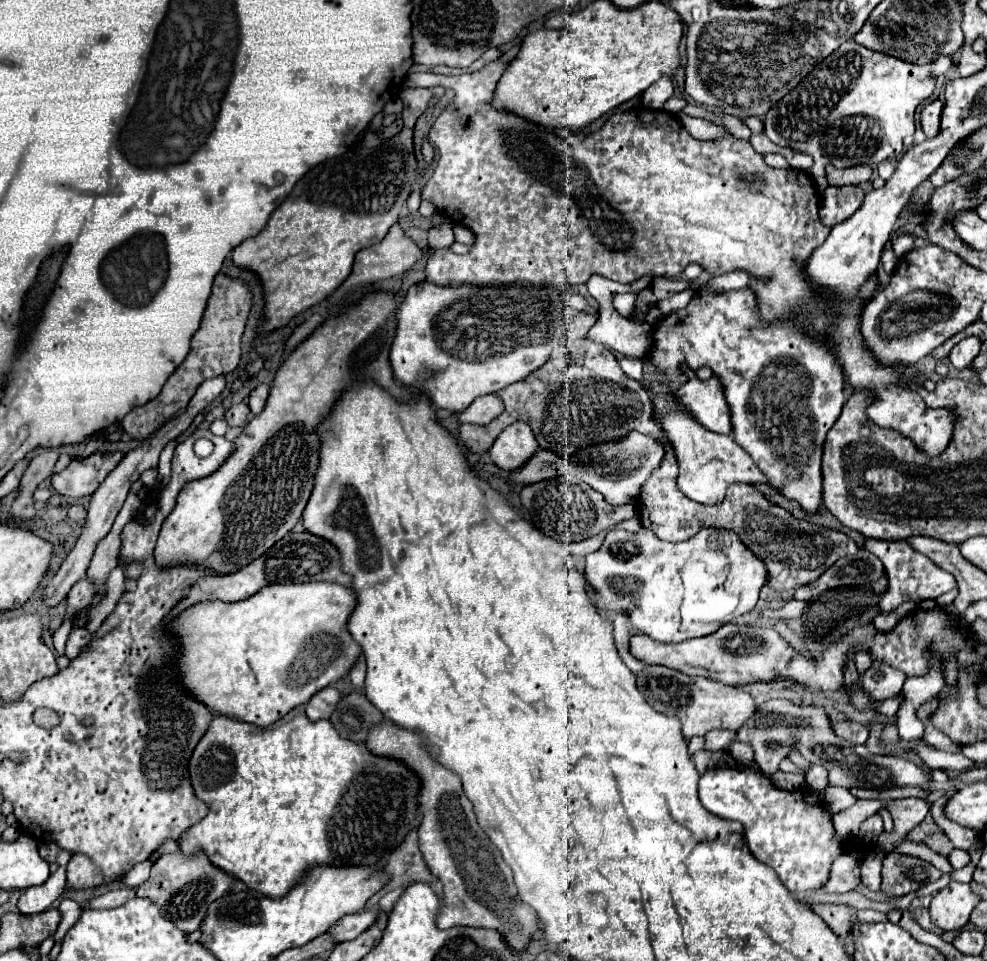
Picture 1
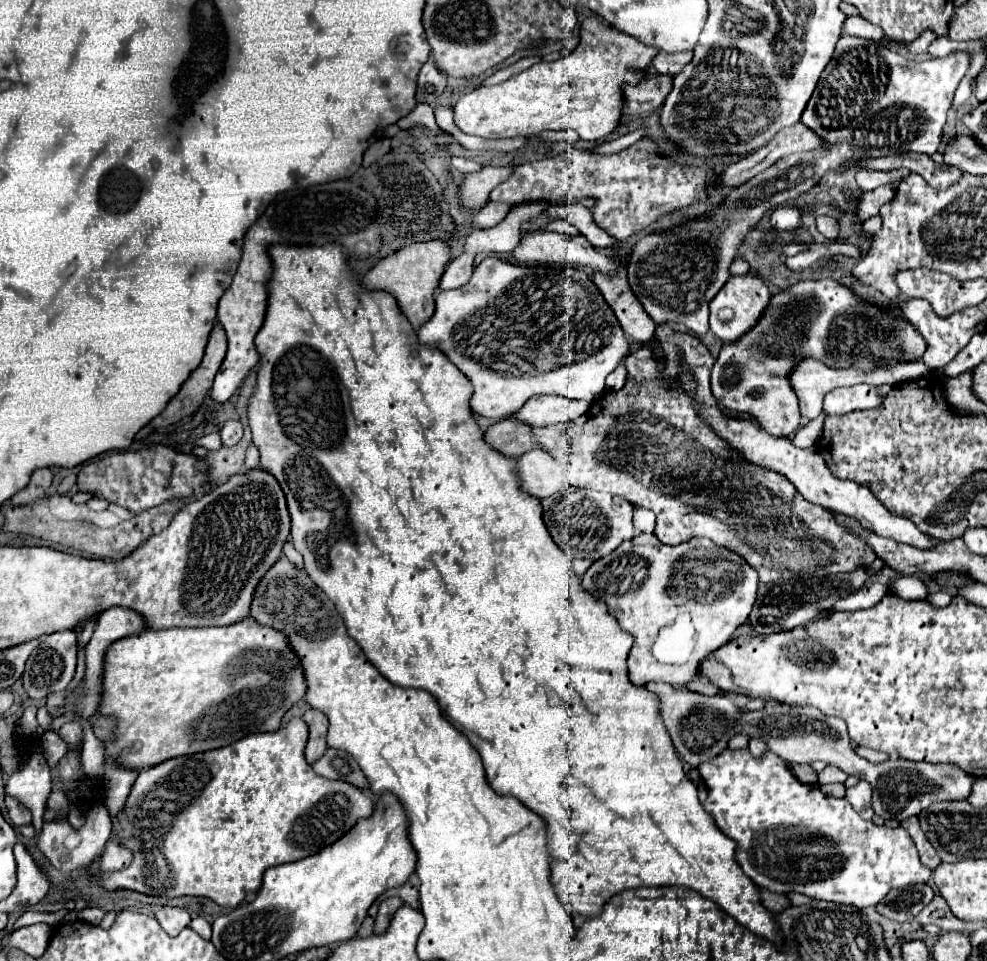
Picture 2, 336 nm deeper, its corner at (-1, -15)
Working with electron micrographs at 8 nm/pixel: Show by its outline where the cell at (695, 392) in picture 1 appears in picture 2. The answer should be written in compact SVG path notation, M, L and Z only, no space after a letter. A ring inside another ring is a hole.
M831 277L797 281L771 297L769 309L753 331L747 331L737 343L723 345L711 371L711 391L721 407L751 413L769 435L791 437L799 429L801 413L797 395L789 387L789 371L803 357L821 359L831 367L873 371L885 365L921 361L925 347L921 333L903 315L893 319L889 311L877 311L851 287Z

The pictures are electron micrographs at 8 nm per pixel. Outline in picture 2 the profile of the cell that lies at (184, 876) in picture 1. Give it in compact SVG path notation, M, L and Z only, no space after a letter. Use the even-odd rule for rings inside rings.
M163 907L155 913L155 917L169 937L177 937L181 933L181 929L185 929L191 921L189 913L181 907Z

